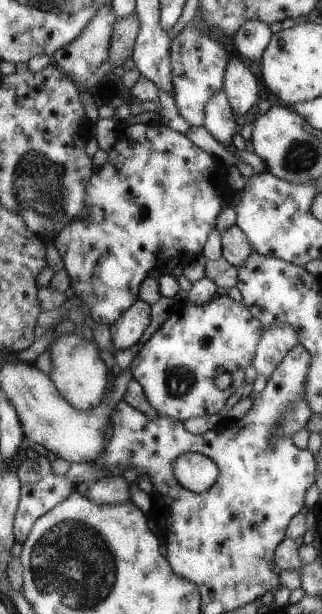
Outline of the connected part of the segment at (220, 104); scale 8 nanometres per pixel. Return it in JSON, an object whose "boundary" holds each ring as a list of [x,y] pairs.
{"boundary":[[[222,89],[216,90],[204,106],[203,126],[216,141],[232,146],[231,139],[237,133],[237,125],[234,125],[230,104]]]}

